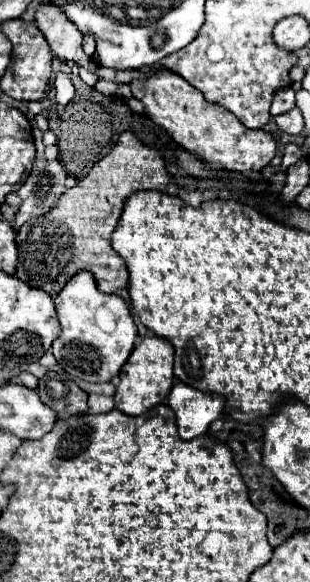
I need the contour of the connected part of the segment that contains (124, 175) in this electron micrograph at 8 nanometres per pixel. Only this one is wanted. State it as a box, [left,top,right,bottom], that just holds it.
[17,133,173,297]

